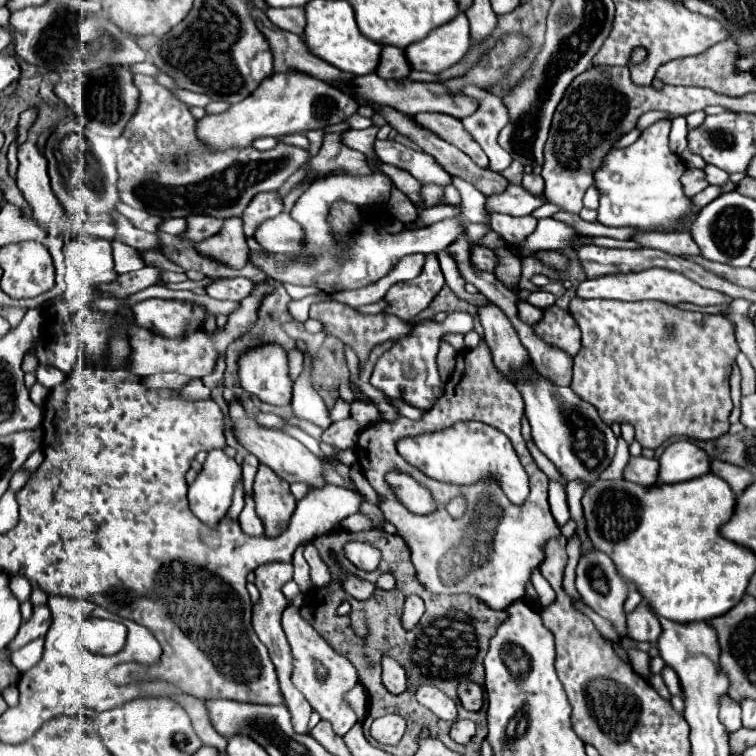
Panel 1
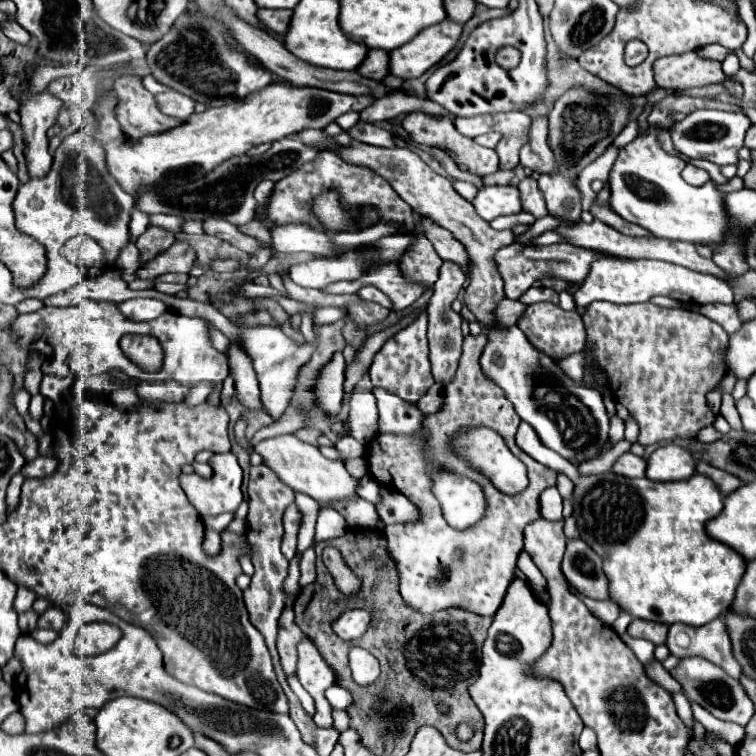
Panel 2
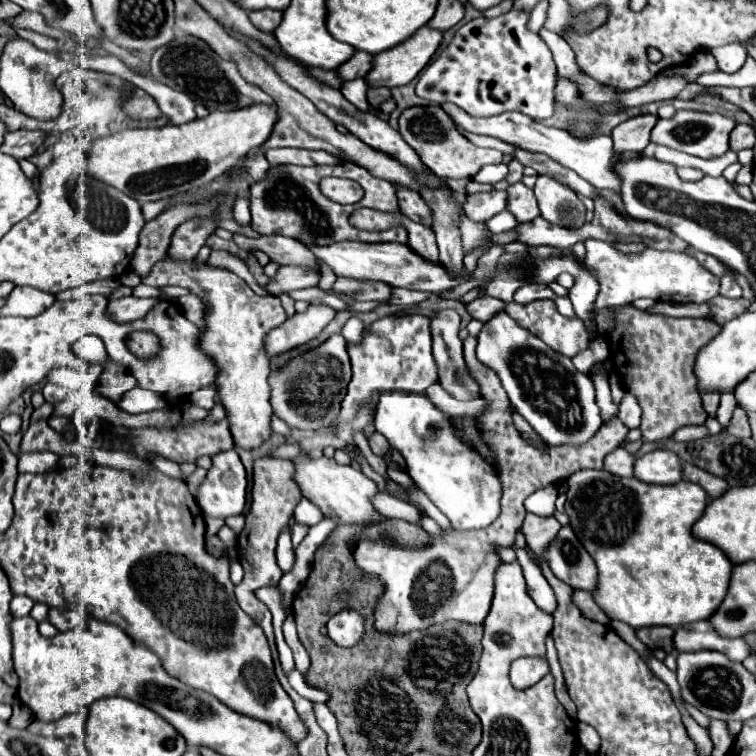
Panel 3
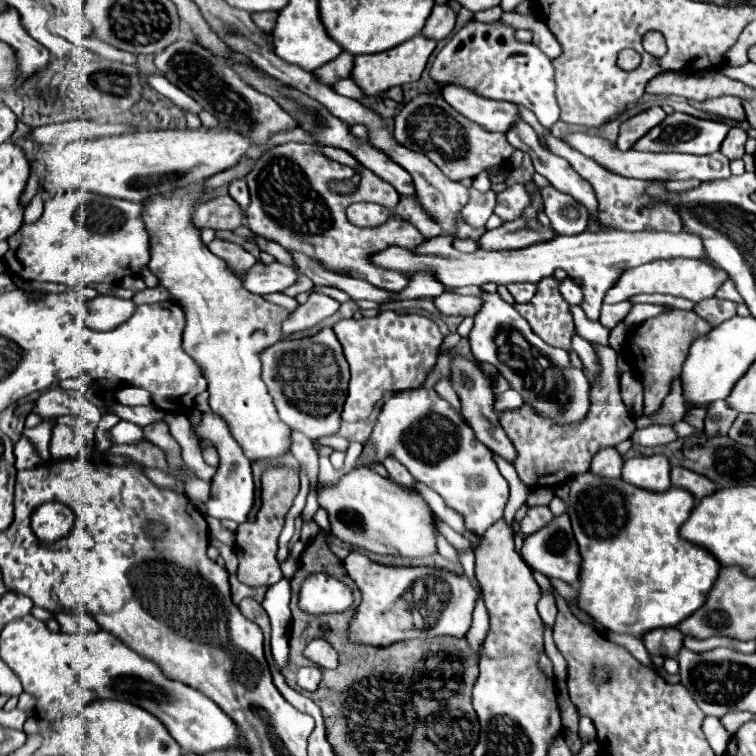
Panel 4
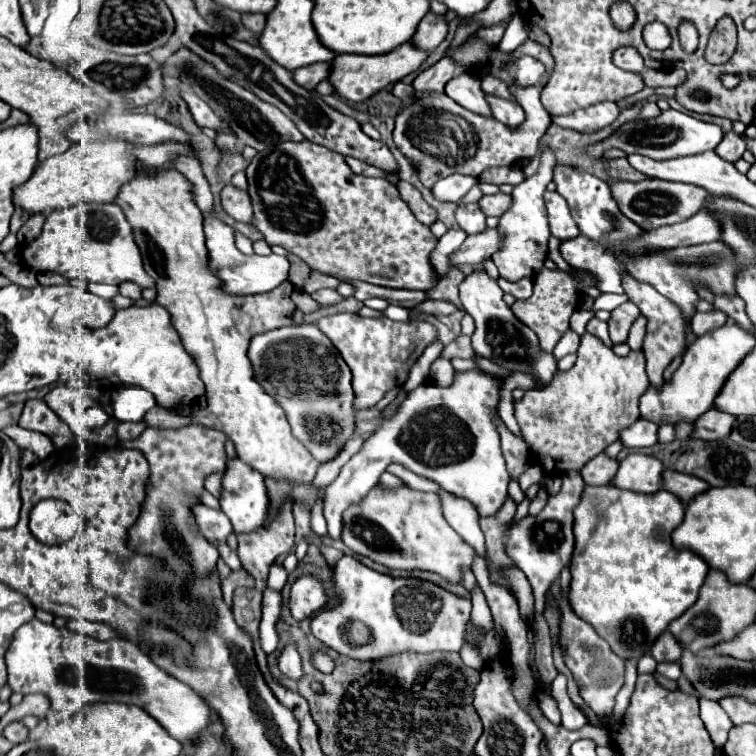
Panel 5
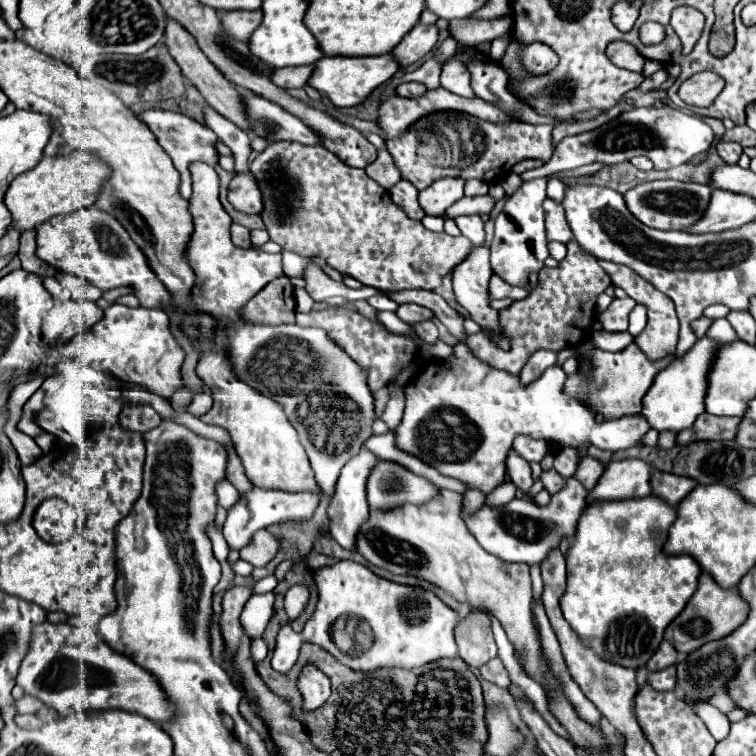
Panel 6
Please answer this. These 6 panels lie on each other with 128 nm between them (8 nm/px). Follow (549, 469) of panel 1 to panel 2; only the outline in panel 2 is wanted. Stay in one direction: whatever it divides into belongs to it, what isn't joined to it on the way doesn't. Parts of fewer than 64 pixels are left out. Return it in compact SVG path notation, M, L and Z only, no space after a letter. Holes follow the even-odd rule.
M559 473L556 480L556 487L563 499L572 496L574 485L572 481L564 474Z

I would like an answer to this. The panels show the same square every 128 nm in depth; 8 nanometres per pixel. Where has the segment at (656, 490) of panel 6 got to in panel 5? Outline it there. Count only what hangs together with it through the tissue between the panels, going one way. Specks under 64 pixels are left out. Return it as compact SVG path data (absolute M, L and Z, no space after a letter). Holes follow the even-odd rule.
M664 470L662 482L664 482L664 490L678 496L684 504L688 504L694 496L698 496L710 488L710 484L704 484L704 480L676 472L676 470Z

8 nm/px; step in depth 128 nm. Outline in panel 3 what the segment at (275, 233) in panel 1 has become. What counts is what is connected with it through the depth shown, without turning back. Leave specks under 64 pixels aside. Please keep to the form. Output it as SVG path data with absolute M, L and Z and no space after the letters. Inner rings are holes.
M334 242L328 246L316 246L316 244L306 244L314 256L322 258L336 276L342 278L354 278L354 280L374 280L374 282L384 282L392 288L408 288L408 290L420 290L420 292L434 292L440 294L444 290L454 288L452 280L444 276L444 268L440 264L428 264L420 260L406 244L398 242L376 242L376 244L366 244L366 242Z

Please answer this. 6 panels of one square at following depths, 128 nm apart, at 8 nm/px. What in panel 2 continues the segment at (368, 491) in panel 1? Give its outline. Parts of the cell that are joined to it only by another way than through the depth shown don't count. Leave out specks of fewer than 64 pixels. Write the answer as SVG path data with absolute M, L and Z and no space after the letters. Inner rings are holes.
M381 488L380 502L375 508L380 519L384 520L384 524L400 524L400 522L418 520L418 510L414 508L414 504L396 490Z

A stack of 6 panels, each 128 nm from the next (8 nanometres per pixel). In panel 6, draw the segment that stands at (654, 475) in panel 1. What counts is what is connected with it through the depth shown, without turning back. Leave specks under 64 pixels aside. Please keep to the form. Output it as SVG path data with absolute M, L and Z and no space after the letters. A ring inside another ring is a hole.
M586 456L586 458L578 464L578 470L576 470L574 476L584 484L584 488L592 490L592 488L596 486L596 482L600 480L600 476L604 474L604 468L606 468L604 462L600 462L600 460L592 458L592 456Z

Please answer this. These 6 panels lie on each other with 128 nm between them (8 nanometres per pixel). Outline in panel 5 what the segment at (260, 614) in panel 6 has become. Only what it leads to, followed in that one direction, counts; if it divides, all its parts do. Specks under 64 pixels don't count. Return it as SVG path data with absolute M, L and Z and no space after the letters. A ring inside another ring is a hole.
M272 564L272 568L270 568L270 578L268 578L268 586L274 588L274 590L280 590L280 588L284 588L286 578L288 578L286 568L284 568L282 564Z

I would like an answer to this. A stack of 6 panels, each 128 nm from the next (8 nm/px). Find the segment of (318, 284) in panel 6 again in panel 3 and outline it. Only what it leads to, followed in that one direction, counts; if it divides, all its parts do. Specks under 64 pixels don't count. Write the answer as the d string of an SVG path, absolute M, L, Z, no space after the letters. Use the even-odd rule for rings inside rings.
M308 306L306 312L294 314L264 338L266 356L274 358L314 340L334 316L336 310L328 306Z

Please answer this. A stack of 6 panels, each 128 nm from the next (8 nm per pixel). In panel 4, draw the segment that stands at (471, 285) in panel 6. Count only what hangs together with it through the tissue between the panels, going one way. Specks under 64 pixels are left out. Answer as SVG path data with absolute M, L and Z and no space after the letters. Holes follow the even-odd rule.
M464 286L456 292L480 296L484 300L478 316L474 316L474 328L468 336L474 358L496 366L510 388L516 390L524 398L524 404L540 418L550 418L558 426L582 422L590 410L590 384L584 370L570 364L568 352L548 346L510 304L500 300L496 292L486 294L478 286Z

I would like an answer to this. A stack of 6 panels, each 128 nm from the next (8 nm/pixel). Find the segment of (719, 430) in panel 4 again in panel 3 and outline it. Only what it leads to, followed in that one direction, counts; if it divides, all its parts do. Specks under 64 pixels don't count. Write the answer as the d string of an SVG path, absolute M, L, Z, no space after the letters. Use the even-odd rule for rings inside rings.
M724 392L724 394L722 394L722 400L720 400L718 414L716 414L716 418L718 418L718 422L720 422L722 426L728 424L728 420L730 420L730 416L732 416L732 412L734 412L736 406L738 406L738 402L736 402L736 398L734 398L734 392Z

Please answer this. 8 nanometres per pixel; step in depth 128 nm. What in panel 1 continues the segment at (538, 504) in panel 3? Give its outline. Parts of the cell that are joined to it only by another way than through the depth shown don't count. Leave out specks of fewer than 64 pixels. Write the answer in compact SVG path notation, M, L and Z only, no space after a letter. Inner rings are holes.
M550 480L550 510L556 518L556 522L560 526L564 526L568 520L570 520L570 512L568 512L568 504L566 504L566 490L560 482L556 480Z

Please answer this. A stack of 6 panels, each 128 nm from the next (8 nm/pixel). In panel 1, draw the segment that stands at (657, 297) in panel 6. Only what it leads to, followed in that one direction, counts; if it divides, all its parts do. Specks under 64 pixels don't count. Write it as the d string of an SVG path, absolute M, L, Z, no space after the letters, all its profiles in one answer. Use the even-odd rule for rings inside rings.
M570 300L570 314L582 330L582 350L576 354L572 390L592 404L606 426L632 424L642 448L658 448L670 436L714 440L730 428L730 388L728 376L740 352L734 322L726 316L686 312L656 300L614 302L614 300Z

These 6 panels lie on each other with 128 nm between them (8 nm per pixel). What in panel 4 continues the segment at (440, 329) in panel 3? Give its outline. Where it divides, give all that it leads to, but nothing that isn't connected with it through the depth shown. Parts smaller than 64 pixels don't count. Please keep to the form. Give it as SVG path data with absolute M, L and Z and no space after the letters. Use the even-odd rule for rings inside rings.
M452 354L450 380L452 380L452 388L458 394L460 404L462 404L462 416L468 420L468 426L474 430L476 438L484 446L488 446L492 452L496 452L502 458L506 458L508 462L512 462L516 458L516 450L512 448L512 442L508 442L508 436L504 436L504 430L500 428L500 422L498 422L498 414L492 408L492 404L494 404L492 380L474 364L474 360L468 360L460 354Z

